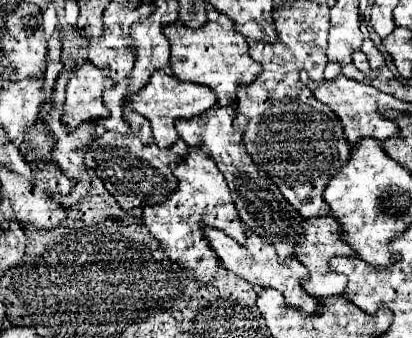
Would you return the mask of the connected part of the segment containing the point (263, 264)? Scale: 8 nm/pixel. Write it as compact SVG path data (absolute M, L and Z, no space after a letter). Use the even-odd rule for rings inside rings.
M205 227L203 229L203 235L205 239L209 241L209 247L215 251L217 259L229 269L233 271L235 275L239 275L241 279L245 279L247 283L251 283L255 289L263 289L263 287L273 287L277 291L283 293L285 297L285 303L293 309L299 309L299 311L305 311L305 313L317 313L319 311L319 303L307 295L307 291L303 291L301 287L301 281L307 279L307 269L295 259L295 257L289 257L287 261L281 261L273 243L269 243L267 239L261 239L255 231L249 231L247 229L247 241L245 245L239 245L235 239L227 237L223 231L217 231L217 229L211 229L211 227Z

